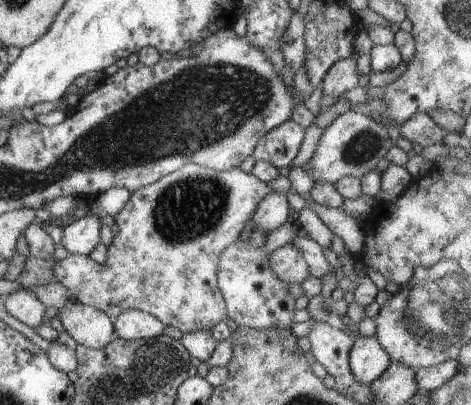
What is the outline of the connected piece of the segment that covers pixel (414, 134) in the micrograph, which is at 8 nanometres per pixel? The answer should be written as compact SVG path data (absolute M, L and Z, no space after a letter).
M417 112L403 122L398 133L410 140L412 144L417 142L420 146L426 148L444 144L442 140L448 132L438 126L438 123L428 113Z

